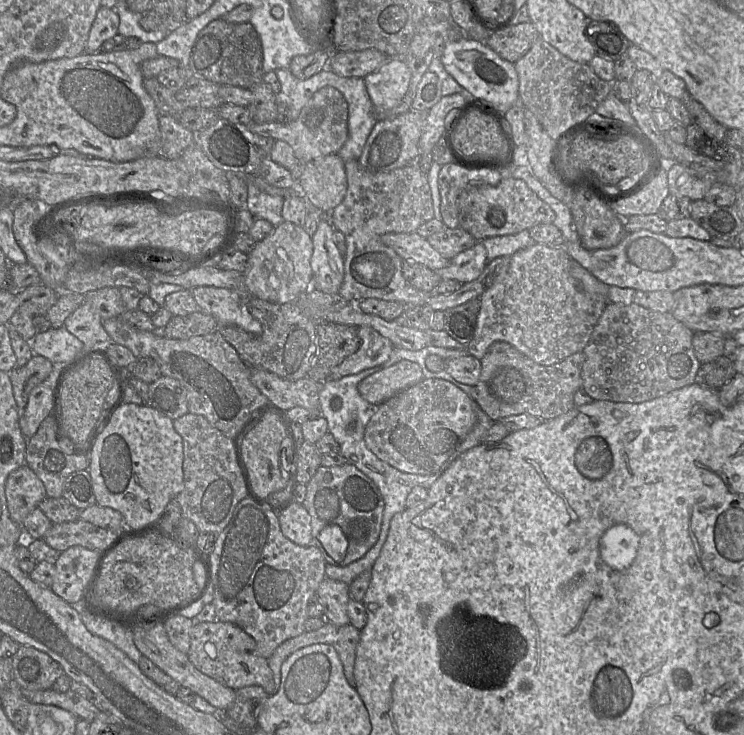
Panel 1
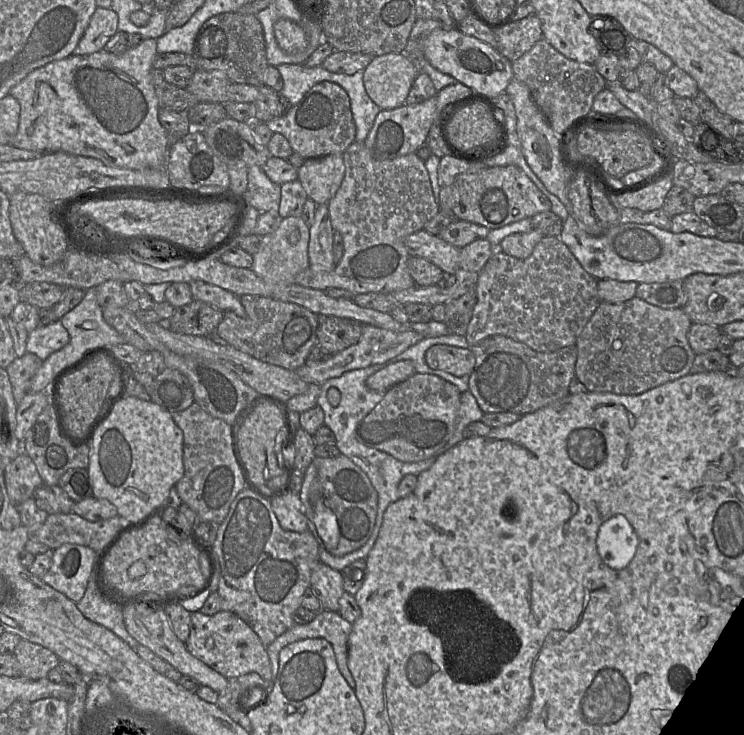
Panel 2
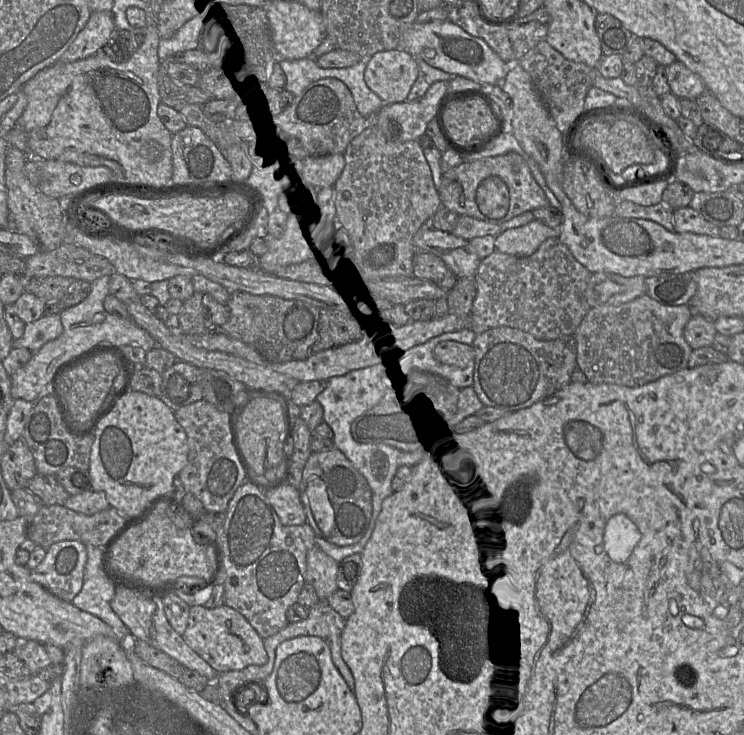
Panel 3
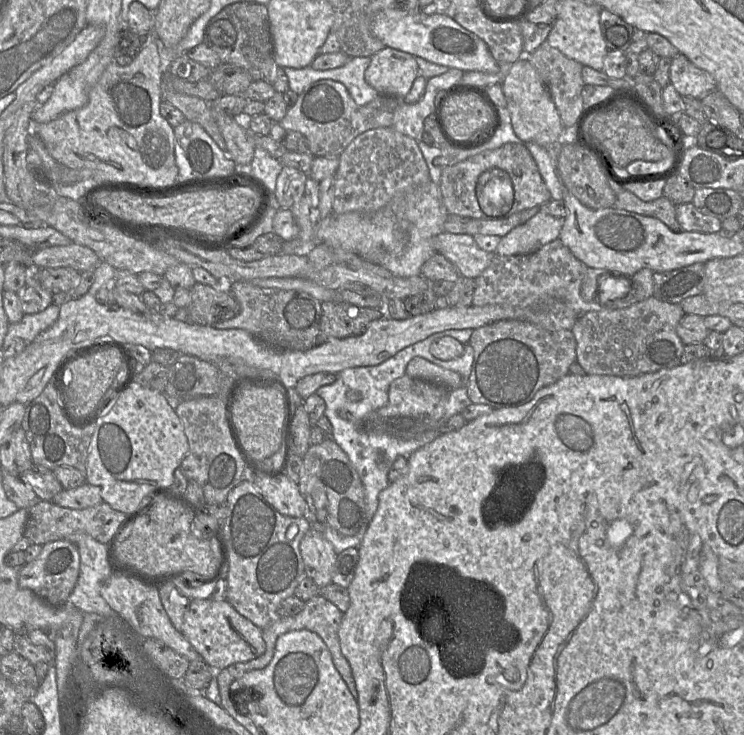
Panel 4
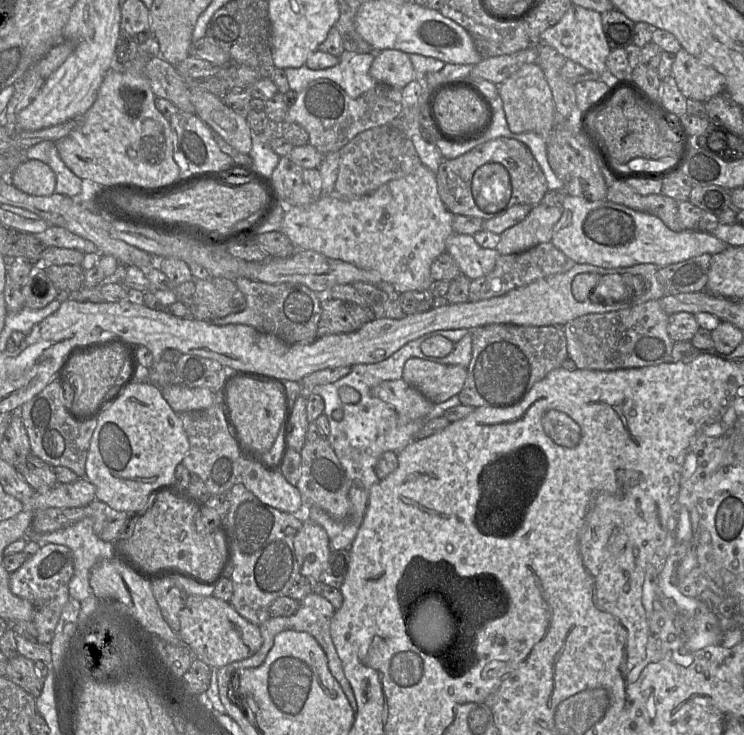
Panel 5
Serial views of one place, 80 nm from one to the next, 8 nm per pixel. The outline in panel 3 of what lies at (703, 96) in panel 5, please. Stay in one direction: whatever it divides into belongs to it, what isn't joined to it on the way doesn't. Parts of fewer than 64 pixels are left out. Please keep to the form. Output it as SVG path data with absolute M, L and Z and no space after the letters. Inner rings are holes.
M678 59L667 66L667 81L678 98L696 100L707 89L703 78Z

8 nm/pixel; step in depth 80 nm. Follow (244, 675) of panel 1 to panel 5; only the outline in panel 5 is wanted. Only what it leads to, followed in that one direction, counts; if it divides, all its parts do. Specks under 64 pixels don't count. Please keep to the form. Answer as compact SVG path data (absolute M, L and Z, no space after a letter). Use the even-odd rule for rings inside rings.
M189 595L179 612L179 636L193 655L211 668L220 668L254 655L262 645L259 626L243 618L229 602L212 596Z

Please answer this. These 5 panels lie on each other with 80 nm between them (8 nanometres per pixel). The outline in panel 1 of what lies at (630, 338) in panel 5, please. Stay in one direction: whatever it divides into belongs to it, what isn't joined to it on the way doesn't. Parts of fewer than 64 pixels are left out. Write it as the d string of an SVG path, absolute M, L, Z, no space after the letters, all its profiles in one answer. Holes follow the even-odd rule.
M608 302L583 350L582 387L594 400L641 403L692 385L701 366L692 345L693 335L671 312L652 311L634 302L629 305Z

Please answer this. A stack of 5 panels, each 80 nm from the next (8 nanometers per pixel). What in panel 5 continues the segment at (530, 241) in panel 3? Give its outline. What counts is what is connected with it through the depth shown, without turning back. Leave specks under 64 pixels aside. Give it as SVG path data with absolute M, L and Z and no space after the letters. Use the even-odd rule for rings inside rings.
M539 203L516 225L500 234L496 250L501 255L520 253L541 243L550 242L562 209Z

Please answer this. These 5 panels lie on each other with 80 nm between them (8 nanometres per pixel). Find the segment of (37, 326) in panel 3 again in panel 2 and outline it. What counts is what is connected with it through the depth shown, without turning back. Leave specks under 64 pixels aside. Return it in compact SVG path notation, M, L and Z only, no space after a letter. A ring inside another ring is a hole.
M57 320L48 325L39 325L33 331L29 332L26 350L44 361L52 353L67 345L69 340L68 331L62 325L61 321Z

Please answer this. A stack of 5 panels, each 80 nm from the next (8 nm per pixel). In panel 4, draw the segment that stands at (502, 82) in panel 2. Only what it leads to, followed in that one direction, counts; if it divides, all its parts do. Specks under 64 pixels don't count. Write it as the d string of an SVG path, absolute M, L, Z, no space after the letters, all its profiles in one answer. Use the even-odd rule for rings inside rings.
M421 9L414 14L383 10L374 16L371 31L386 47L419 56L435 64L457 68L463 72L499 72L499 64L491 55L486 43L446 14L426 15Z

